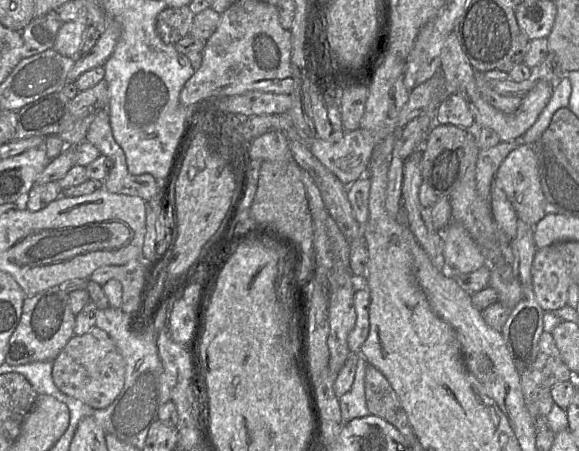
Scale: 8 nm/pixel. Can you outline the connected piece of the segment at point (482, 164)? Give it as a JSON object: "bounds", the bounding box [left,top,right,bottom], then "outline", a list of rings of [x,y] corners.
{"bounds":[476,139,523,204],"outline":[[[515,139],[510,142],[499,142],[489,149],[479,150],[476,163],[476,188],[479,196],[489,204],[491,203],[491,184],[499,166],[521,143],[523,143],[522,139]]]}

